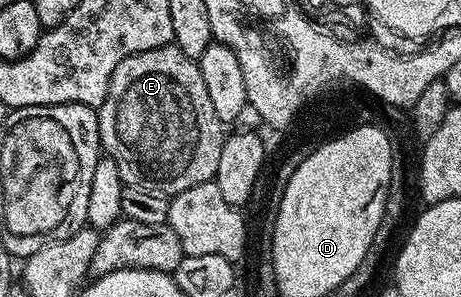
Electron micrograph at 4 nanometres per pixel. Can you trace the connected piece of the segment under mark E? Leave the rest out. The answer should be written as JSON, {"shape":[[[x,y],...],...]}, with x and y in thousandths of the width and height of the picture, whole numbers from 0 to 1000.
{"shape":[[[373,148],[265,195],[265,209],[247,222],[234,313],[217,347],[213,387],[219,502],[243,535],[247,559],[256,559],[256,586],[275,630],[349,646],[371,667],[395,640],[412,640],[412,626],[466,609],[490,468],[488,421],[473,384],[464,384],[432,212],[403,195],[403,182]]]}

